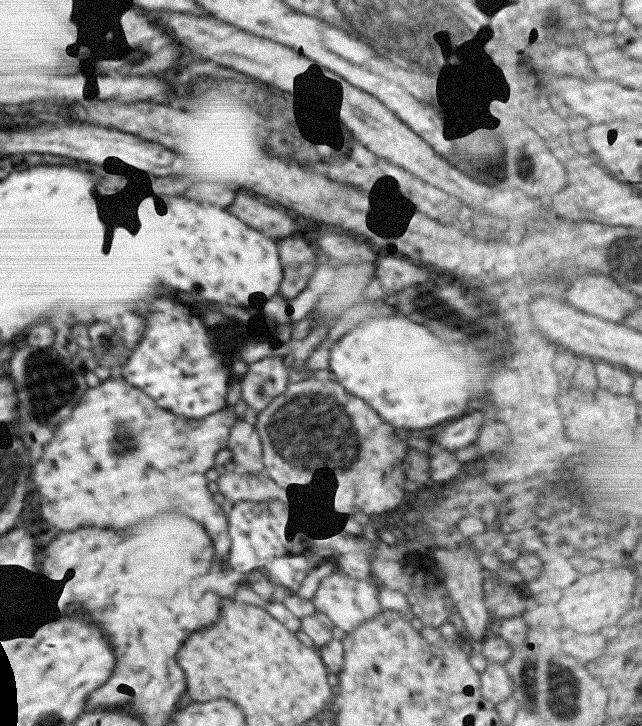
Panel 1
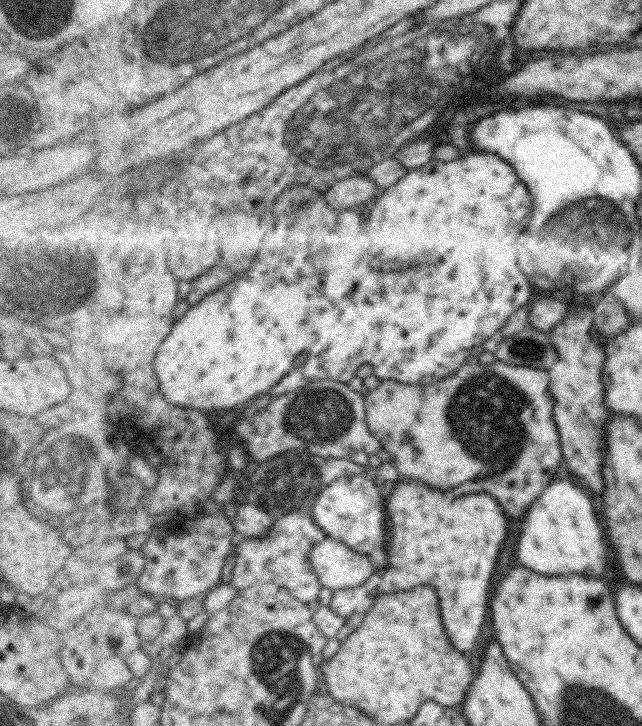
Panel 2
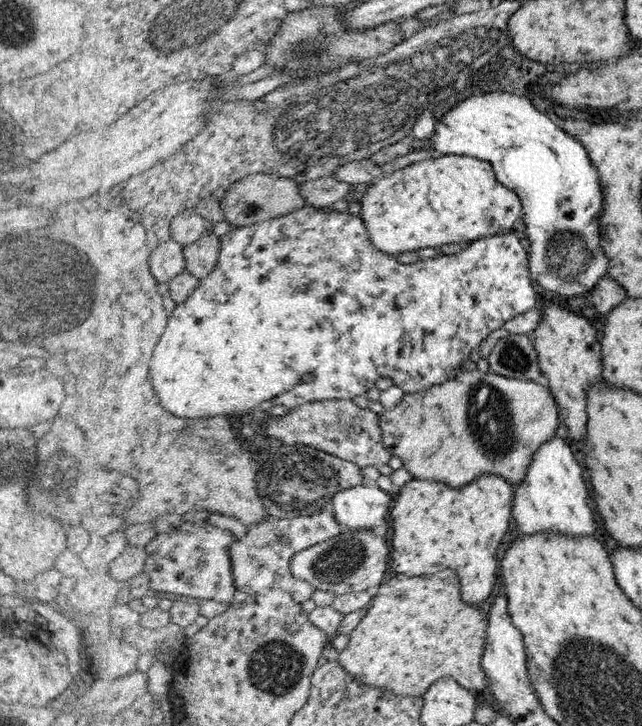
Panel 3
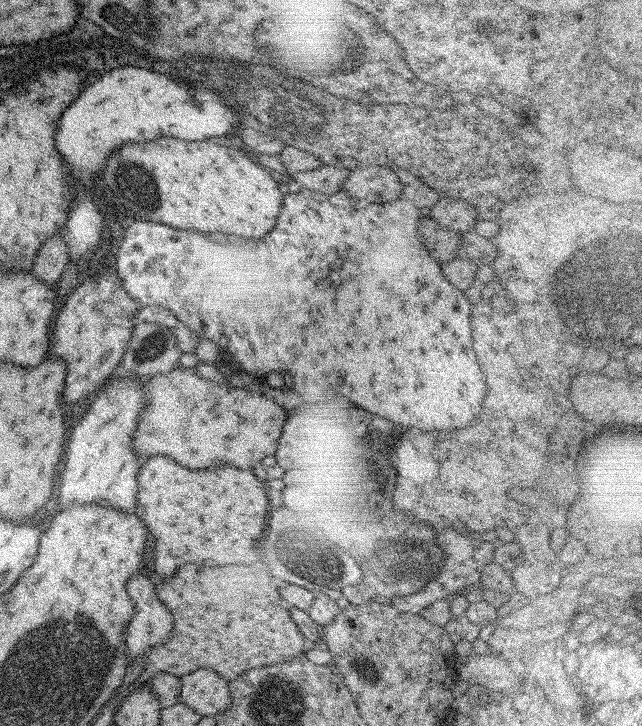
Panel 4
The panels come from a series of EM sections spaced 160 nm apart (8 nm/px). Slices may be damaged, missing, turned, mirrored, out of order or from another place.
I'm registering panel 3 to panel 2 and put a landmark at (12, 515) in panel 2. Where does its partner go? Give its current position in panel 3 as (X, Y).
(7, 526)

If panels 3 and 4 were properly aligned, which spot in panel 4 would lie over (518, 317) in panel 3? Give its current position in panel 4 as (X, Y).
(133, 315)

